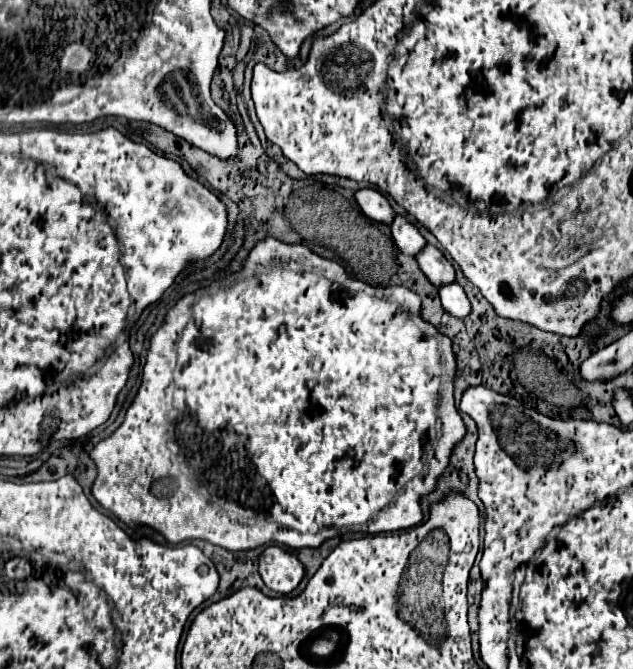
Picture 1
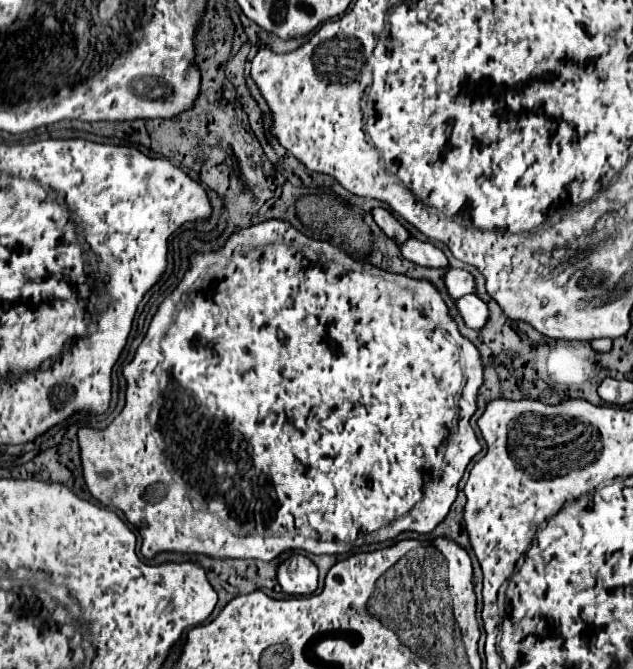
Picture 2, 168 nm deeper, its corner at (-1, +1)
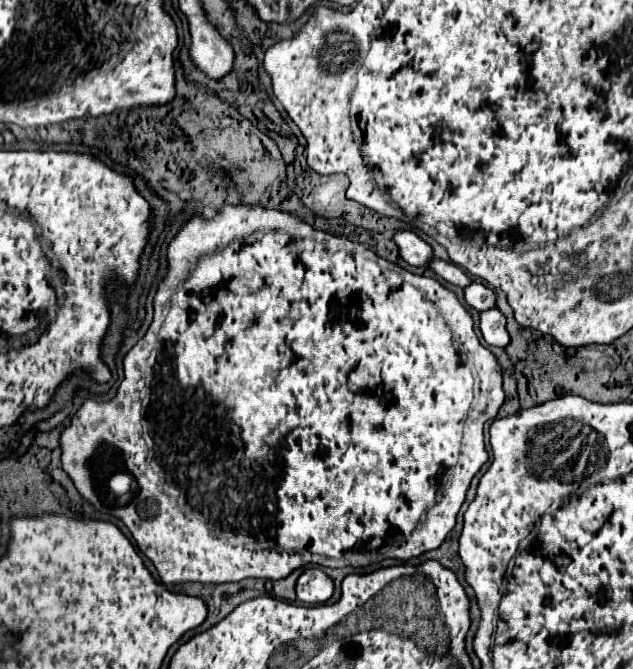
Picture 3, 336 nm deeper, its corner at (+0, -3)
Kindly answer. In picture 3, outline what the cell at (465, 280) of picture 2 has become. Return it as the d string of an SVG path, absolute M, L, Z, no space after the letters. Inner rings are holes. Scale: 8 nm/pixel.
M472 283L470 289L464 289L464 297L466 297L466 303L476 311L486 311L496 307L496 293L484 287L482 283Z

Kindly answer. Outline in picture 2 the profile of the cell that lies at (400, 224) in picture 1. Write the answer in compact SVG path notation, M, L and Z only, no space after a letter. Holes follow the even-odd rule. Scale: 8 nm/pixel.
M409 237L403 245L401 245L401 253L407 261L413 261L417 265L423 267L447 267L447 257L441 249L437 249L433 243L427 241L419 241L415 237Z

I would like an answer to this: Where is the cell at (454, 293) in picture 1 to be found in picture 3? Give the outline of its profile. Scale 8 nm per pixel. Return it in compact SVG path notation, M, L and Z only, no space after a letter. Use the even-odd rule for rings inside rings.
M498 309L482 311L480 313L480 331L484 335L484 341L492 347L508 347L510 335L506 329L506 317Z

